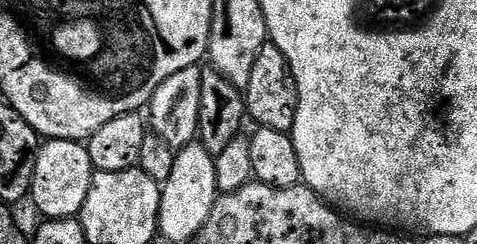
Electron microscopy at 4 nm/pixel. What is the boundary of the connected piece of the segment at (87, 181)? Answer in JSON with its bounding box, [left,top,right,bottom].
[30,140,97,220]

